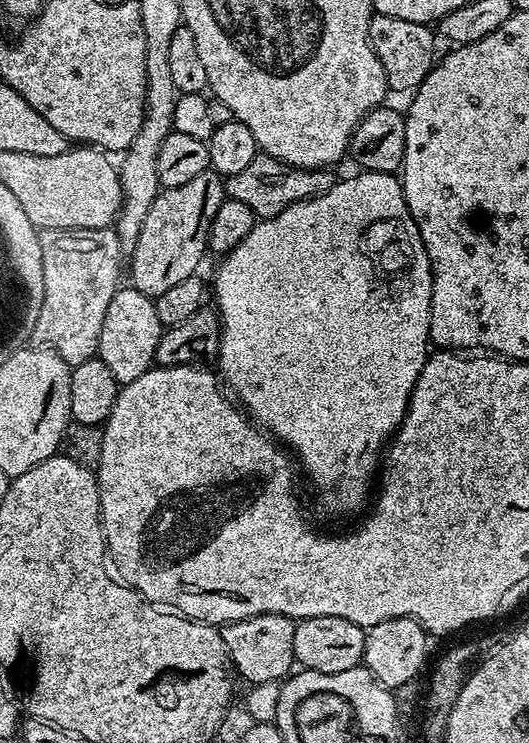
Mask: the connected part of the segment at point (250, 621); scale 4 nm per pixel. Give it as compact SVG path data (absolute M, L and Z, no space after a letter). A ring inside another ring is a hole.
M258 614L245 620L235 620L220 628L222 642L226 642L226 650L232 659L232 666L237 677L248 680L249 685L261 684L262 682L280 682L293 671L296 664L294 654L294 630L297 621L282 614Z

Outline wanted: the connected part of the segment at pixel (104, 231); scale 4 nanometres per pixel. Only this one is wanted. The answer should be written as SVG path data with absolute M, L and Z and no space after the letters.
M111 227L46 228L40 232L40 245L44 293L31 343L57 352L68 365L75 366L96 356L106 306L121 287L120 240Z

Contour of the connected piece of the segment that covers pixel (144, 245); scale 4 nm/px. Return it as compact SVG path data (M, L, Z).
M211 170L198 174L198 178L186 182L182 186L163 189L150 202L150 210L146 210L146 222L142 222L142 234L138 234L138 242L130 253L132 260L131 287L137 288L142 294L150 297L161 296L170 286L182 282L182 278L197 275L200 263L208 252L208 231L210 222L214 222L214 214L218 214L218 206L226 198L226 180Z

